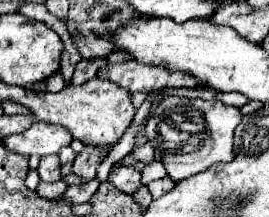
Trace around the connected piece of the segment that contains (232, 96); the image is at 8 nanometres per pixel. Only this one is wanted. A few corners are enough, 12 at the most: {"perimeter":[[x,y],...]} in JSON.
{"perimeter":[[218,92],[216,100],[241,107],[247,98],[239,92]]}

